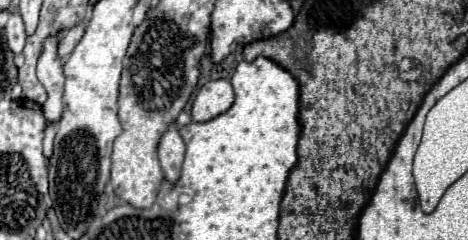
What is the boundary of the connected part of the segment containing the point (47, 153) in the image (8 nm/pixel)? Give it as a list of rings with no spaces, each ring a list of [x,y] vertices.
[[[55,123],[49,124],[45,131],[45,137],[43,140],[43,154],[47,159],[49,159],[53,154],[53,142],[56,135],[55,134],[56,127],[57,126]]]

